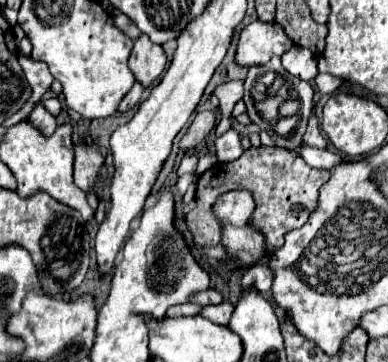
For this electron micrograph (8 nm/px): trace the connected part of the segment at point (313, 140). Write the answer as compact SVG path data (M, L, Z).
M312 110L312 116L308 120L308 128L306 128L306 134L304 134L304 142L308 146L316 146L316 148L326 148L326 140L320 132L320 122L318 122L318 116L316 116L316 110Z

